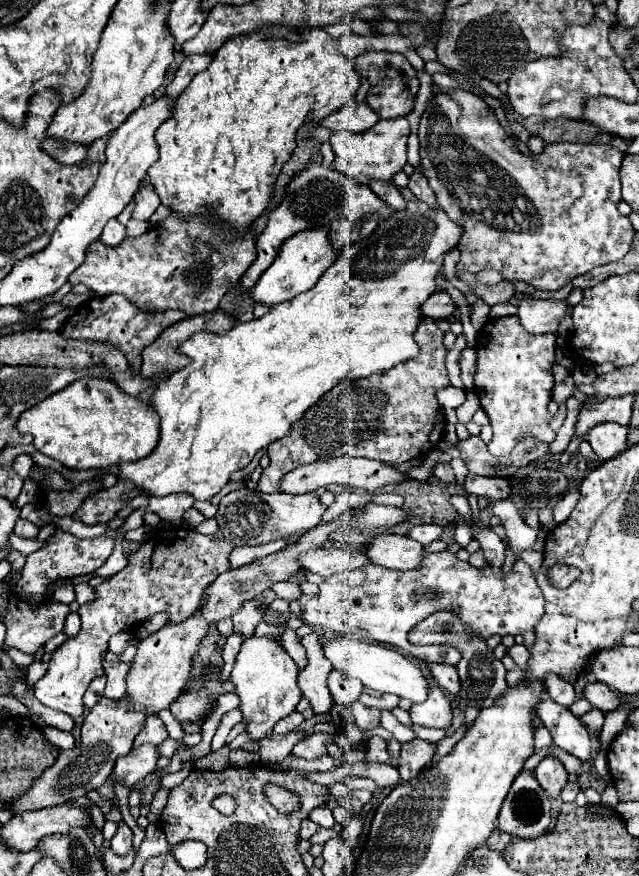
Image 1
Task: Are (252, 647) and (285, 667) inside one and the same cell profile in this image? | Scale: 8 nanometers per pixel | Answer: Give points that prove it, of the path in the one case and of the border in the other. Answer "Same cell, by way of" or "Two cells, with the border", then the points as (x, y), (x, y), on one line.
Same cell, by way of (268, 662)

